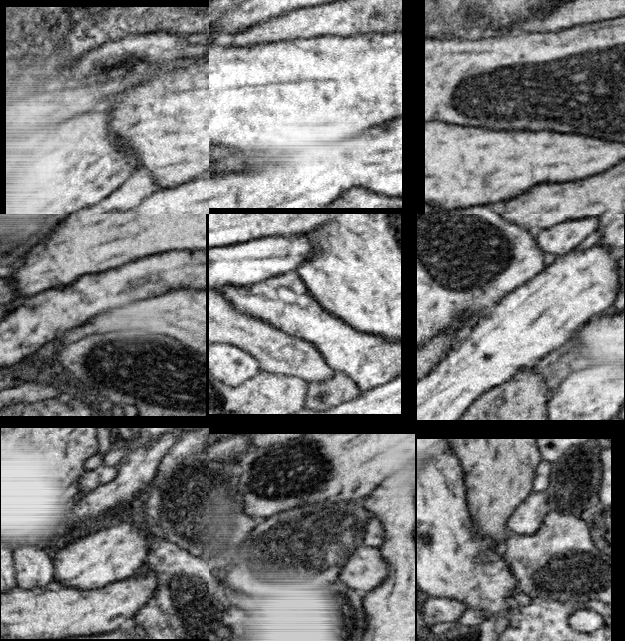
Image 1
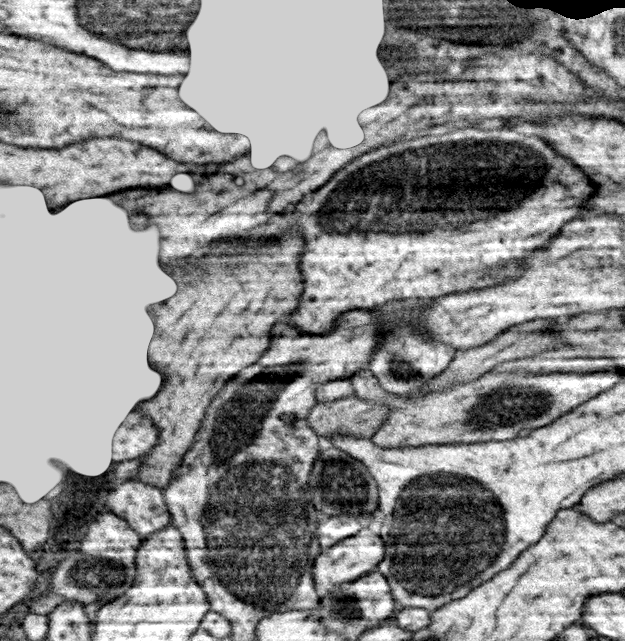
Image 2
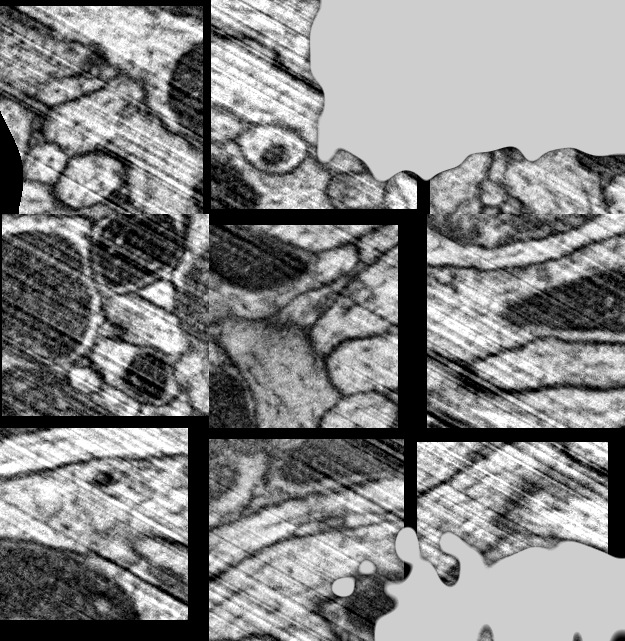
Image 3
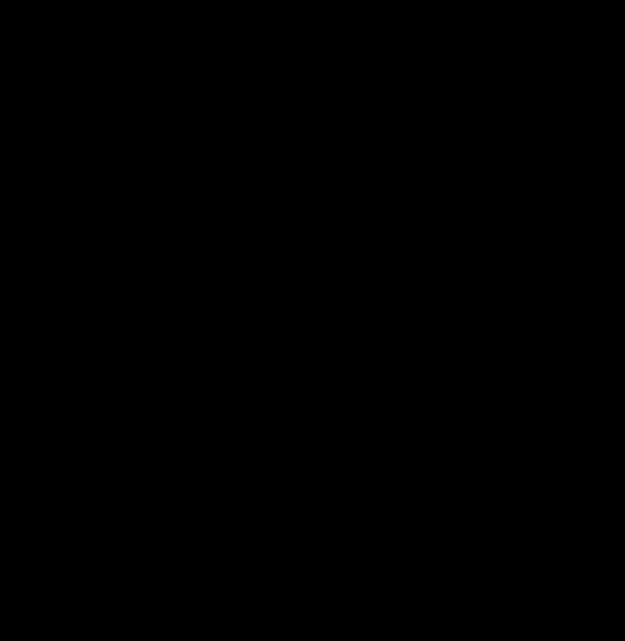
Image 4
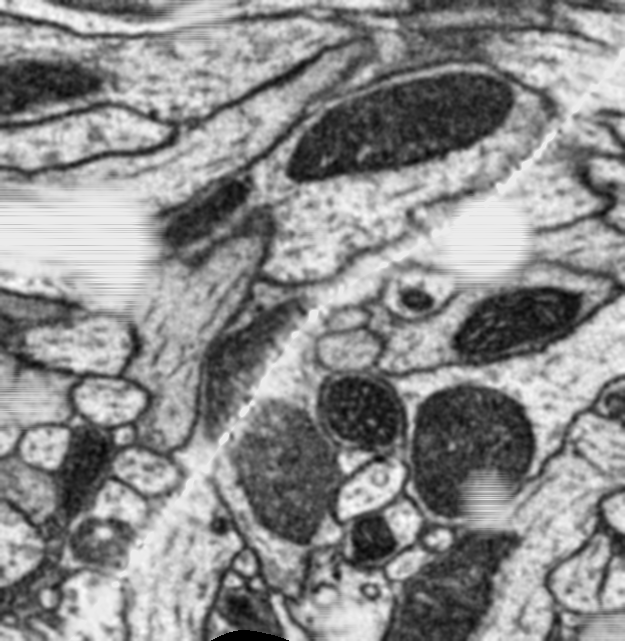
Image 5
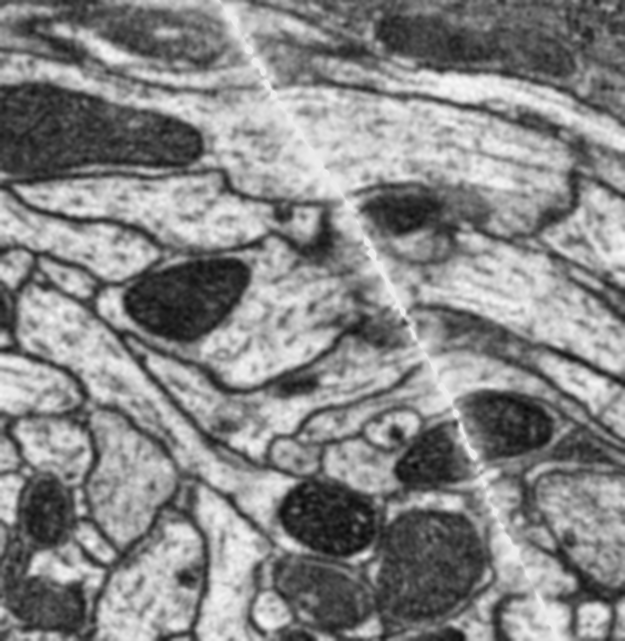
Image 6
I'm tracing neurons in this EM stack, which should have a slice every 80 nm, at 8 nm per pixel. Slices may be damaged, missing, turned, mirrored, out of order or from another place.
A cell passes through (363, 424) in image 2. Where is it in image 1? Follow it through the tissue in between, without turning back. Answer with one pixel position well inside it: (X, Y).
(323, 396)

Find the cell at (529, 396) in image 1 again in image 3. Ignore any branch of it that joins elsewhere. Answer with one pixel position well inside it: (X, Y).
(292, 391)

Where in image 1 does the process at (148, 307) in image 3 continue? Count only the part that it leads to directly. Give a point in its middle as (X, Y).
(365, 570)

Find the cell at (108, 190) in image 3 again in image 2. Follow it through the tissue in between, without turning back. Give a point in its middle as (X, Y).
(611, 615)

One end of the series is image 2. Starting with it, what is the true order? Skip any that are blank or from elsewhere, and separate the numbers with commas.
2, 5, 3, 6, 1

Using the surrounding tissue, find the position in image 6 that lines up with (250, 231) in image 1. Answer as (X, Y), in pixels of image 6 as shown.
(379, 299)

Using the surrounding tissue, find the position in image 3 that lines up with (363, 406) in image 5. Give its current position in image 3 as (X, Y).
(134, 238)

